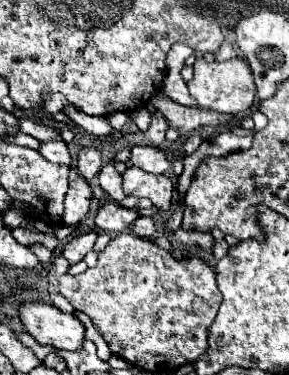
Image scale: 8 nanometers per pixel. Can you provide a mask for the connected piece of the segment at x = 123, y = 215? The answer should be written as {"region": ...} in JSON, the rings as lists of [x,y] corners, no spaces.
{"region":[[[106,203],[100,207],[96,215],[96,227],[102,231],[112,231],[112,233],[124,233],[130,231],[130,225],[138,219],[140,207],[134,209],[124,209],[118,207],[116,203]]]}

